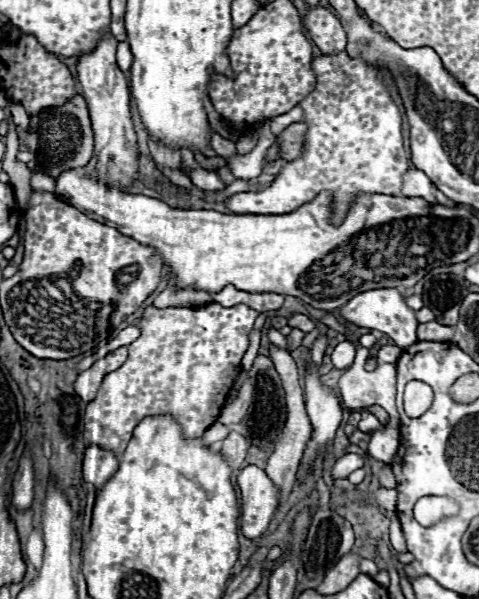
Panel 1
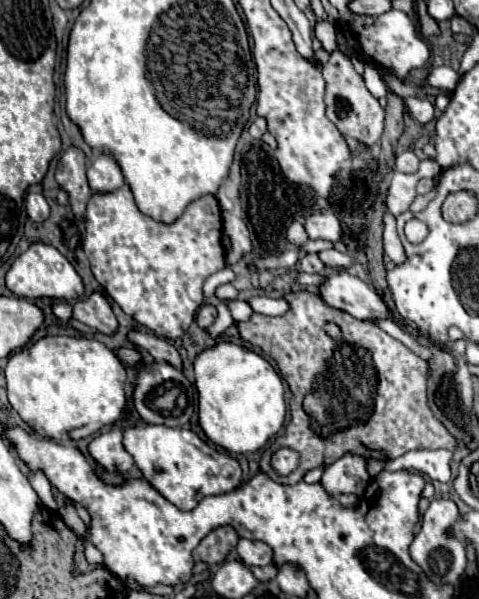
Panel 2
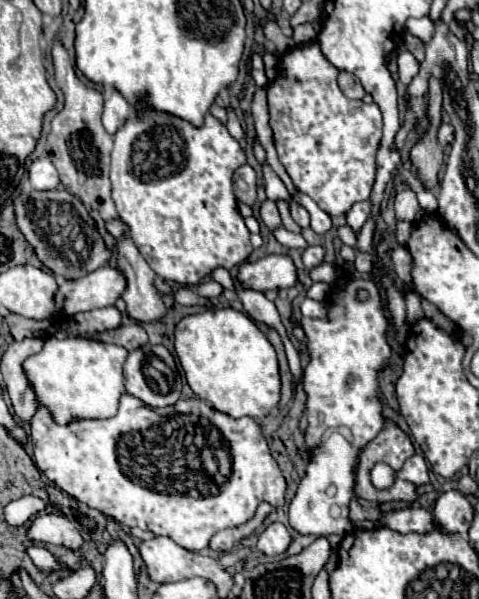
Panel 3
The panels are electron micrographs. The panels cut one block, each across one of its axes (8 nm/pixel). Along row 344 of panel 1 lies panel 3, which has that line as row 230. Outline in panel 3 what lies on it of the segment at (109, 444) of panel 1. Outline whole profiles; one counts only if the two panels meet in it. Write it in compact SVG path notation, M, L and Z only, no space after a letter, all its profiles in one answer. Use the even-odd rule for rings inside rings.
M138 106L122 130L116 132L110 170L112 198L122 222L128 226L130 238L158 276L190 286L202 282L212 270L230 270L250 256L250 232L232 192L232 174L244 162L244 150L212 114L206 116L202 128L190 128L186 120L162 112L146 112L146 106ZM136 112L142 112L142 120L136 120Z

